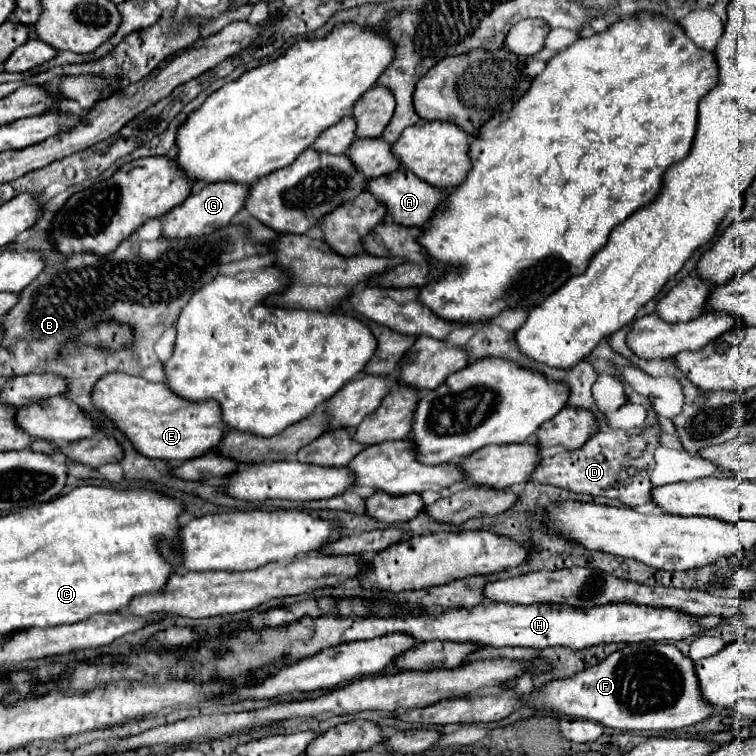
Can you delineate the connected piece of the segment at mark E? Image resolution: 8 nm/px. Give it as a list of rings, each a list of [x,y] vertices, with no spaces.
[[[110,373],[102,377],[94,387],[94,405],[110,417],[132,439],[134,447],[152,459],[188,461],[204,455],[220,445],[224,439],[224,421],[220,421],[220,405],[216,401],[194,403],[176,395],[164,383],[152,383],[144,377],[126,373]]]

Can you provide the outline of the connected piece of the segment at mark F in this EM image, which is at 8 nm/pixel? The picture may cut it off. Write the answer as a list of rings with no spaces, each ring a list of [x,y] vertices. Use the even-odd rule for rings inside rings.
[[[634,643],[624,651],[608,655],[594,667],[588,667],[574,677],[554,679],[542,687],[522,695],[524,707],[532,711],[546,711],[552,715],[570,715],[578,719],[594,719],[596,723],[622,731],[674,731],[686,725],[700,723],[712,715],[712,707],[698,691],[698,679],[692,659],[682,655],[672,643]]]

